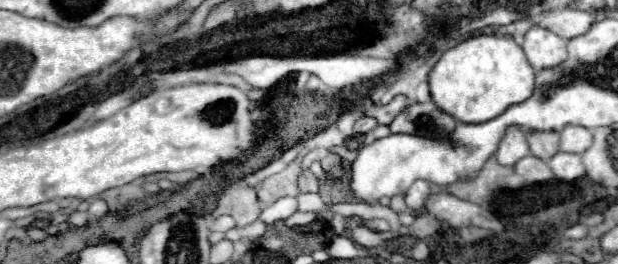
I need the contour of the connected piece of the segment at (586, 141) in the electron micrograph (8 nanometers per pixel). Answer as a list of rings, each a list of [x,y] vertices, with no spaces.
[[[567,126],[561,130],[561,152],[573,152],[573,154],[583,154],[593,142],[591,130],[583,126]]]

